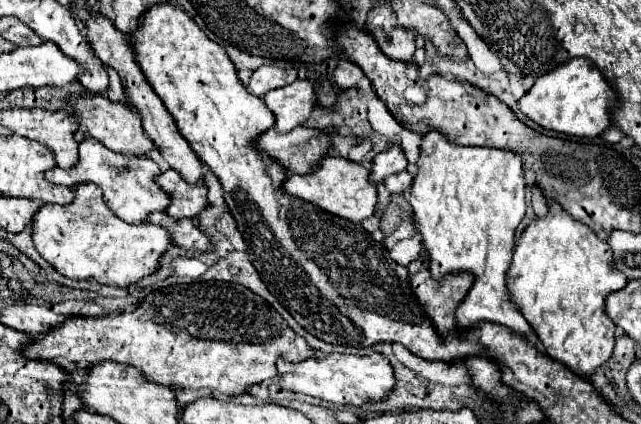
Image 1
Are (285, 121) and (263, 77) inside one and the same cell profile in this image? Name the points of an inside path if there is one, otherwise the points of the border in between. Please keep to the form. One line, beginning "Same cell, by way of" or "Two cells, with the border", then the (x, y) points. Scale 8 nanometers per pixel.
Two cells, with the border (263, 98), (268, 92), (289, 86), (297, 79)

